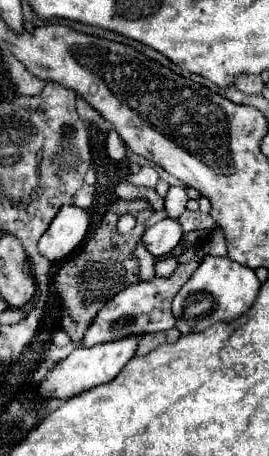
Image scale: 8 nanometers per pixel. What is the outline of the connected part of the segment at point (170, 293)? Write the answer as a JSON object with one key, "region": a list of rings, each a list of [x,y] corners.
{"region":[[[187,262],[187,264],[179,264],[177,270],[169,276],[169,278],[157,278],[153,276],[147,282],[135,282],[131,286],[127,286],[123,292],[119,292],[117,296],[113,296],[95,316],[93,324],[89,326],[85,338],[83,338],[83,346],[95,346],[95,344],[105,344],[105,342],[115,342],[115,340],[123,340],[127,336],[139,336],[139,334],[147,334],[147,332],[159,332],[159,330],[169,330],[175,326],[175,318],[171,314],[171,300],[175,296],[175,292],[179,292],[179,288],[191,278],[191,274],[195,272],[199,264],[197,262]]]}

